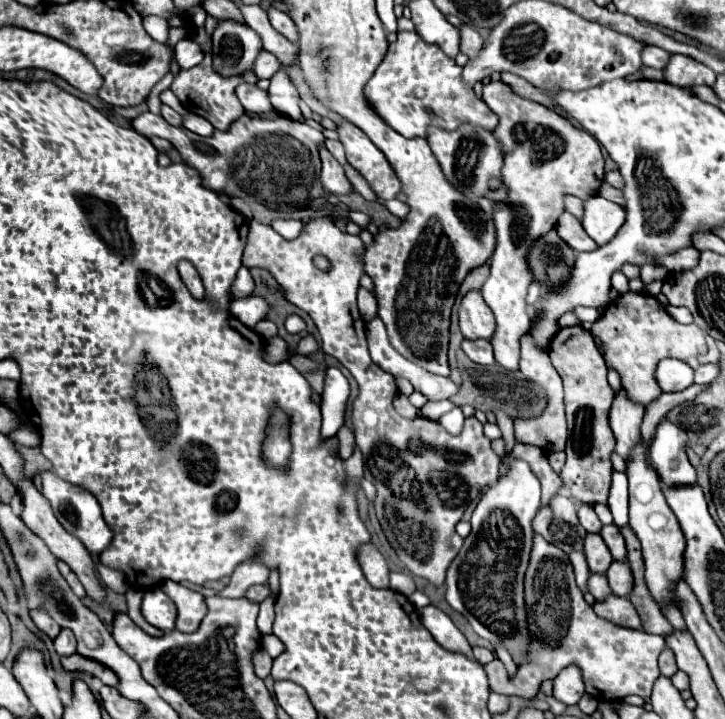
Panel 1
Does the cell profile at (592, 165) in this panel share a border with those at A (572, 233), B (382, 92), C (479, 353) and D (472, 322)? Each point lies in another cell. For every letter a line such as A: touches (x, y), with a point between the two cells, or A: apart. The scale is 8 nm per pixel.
A: touches (557, 218)
B: touches (493, 112)
C: touches (492, 352)
D: touches (490, 311)

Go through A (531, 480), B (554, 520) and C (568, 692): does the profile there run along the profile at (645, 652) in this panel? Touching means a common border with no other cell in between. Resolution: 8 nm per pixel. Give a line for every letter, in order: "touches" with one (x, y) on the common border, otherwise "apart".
A: touches (525, 603)
B: touches (551, 543)
C: touches (580, 673)

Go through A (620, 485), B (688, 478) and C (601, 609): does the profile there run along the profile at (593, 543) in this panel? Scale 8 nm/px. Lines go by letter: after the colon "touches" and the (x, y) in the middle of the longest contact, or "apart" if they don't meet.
A: apart
B: apart
C: apart

